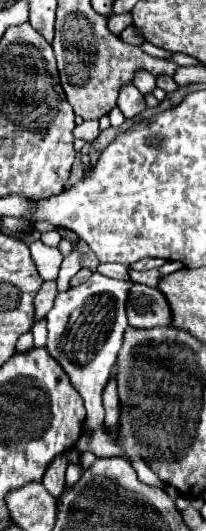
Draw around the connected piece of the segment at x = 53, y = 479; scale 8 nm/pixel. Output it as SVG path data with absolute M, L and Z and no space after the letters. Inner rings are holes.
M60 454L60 456L56 456L56 458L52 460L52 464L46 468L46 472L44 472L44 476L42 476L44 488L46 488L54 498L58 498L60 492L64 490L64 472L66 472L66 464L68 464L66 456Z

